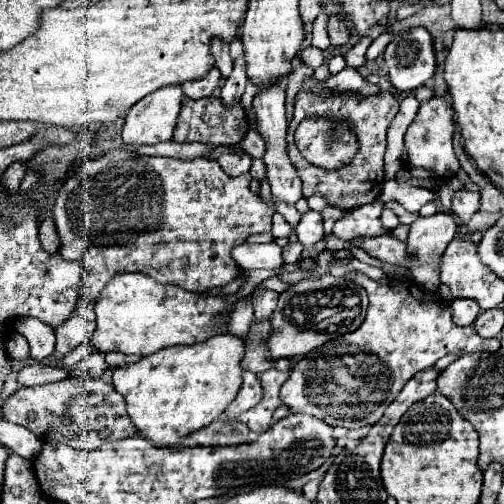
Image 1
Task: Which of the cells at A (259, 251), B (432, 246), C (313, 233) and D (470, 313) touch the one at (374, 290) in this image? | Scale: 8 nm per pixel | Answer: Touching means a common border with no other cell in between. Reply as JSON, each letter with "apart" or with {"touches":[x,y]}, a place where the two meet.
{"A":"apart","B":{"touches":[422,289]},"C":"apart","D":{"touches":[454,321]}}

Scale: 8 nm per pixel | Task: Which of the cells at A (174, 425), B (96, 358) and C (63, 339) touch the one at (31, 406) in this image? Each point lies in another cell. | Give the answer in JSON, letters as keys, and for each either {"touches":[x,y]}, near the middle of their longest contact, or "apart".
{"A":{"touches":[127,408]},"B":{"touches":[88,376]},"C":"apart"}

